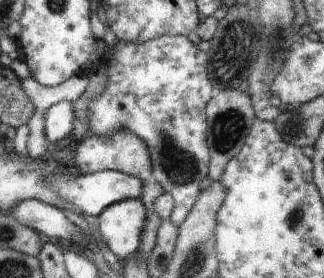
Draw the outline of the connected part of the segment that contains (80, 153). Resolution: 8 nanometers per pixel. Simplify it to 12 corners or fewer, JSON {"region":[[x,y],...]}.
{"region":[[129,130],[75,143],[75,172],[151,181],[150,148]]}

